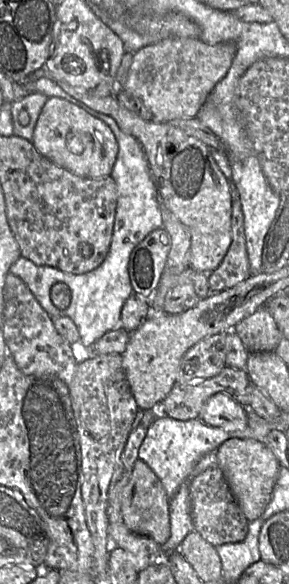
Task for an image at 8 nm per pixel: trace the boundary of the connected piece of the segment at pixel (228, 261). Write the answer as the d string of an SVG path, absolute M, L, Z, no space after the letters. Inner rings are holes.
M230 180L231 243L219 266L208 274L210 293L231 289L251 276L239 194Z

